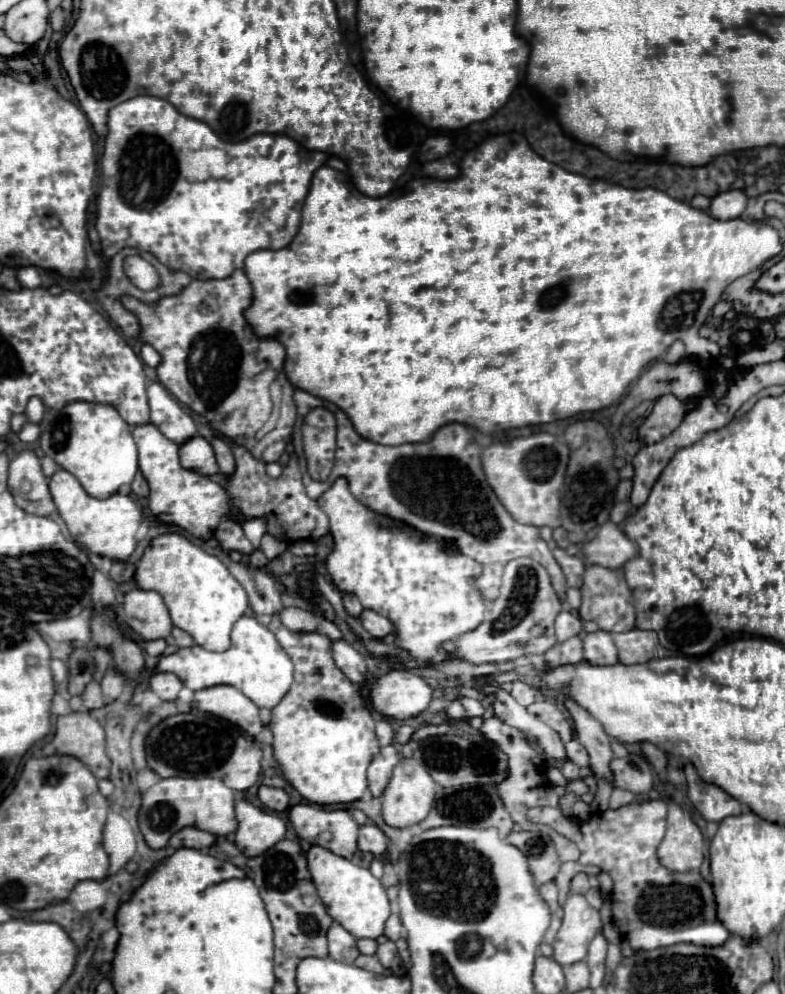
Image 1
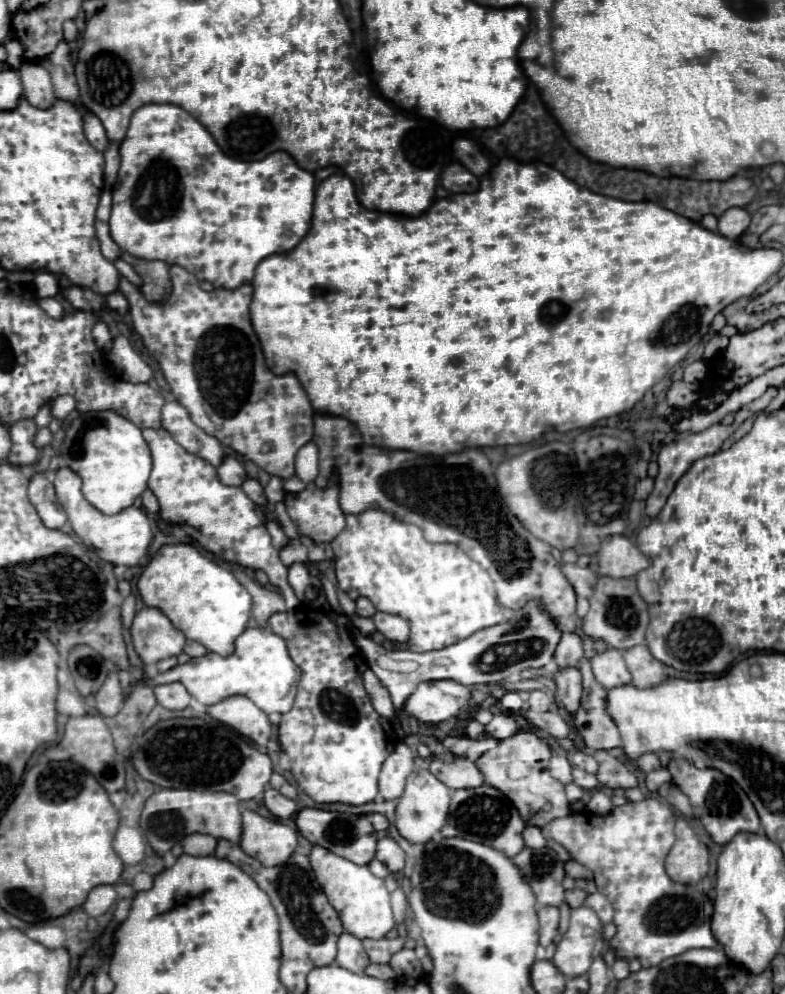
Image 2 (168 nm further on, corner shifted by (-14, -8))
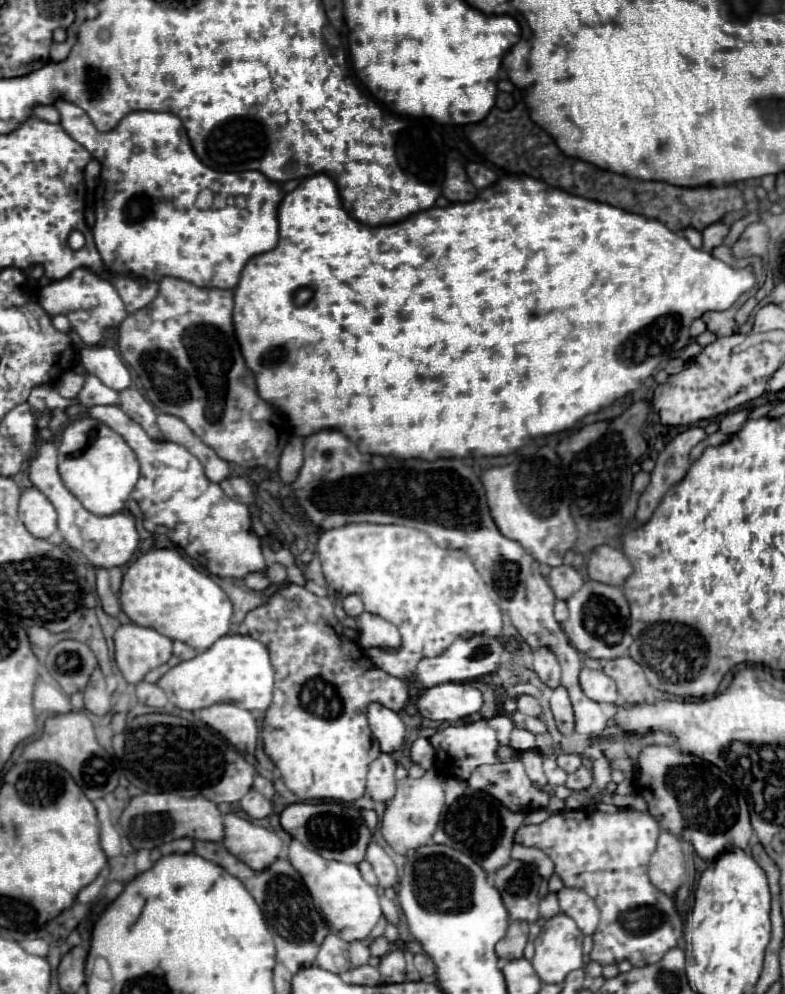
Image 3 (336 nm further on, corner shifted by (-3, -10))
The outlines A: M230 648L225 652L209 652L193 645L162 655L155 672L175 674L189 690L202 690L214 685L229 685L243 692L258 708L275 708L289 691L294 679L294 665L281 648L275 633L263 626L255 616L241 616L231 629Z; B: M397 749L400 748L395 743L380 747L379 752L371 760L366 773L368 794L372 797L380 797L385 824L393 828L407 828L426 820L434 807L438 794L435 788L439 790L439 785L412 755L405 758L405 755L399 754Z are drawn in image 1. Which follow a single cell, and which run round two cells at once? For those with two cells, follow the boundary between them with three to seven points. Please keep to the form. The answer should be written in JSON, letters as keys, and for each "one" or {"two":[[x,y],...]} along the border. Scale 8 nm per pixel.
{"A":"one","B":{"two":[[401,755],[394,765],[382,794],[379,796]]}}

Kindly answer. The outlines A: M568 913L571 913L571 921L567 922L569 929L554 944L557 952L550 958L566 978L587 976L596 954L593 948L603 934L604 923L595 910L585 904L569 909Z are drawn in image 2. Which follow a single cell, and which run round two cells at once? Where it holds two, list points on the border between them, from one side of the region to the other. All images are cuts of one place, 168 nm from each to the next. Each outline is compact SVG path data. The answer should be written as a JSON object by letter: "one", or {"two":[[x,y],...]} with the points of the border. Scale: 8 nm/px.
{"A":"one"}

